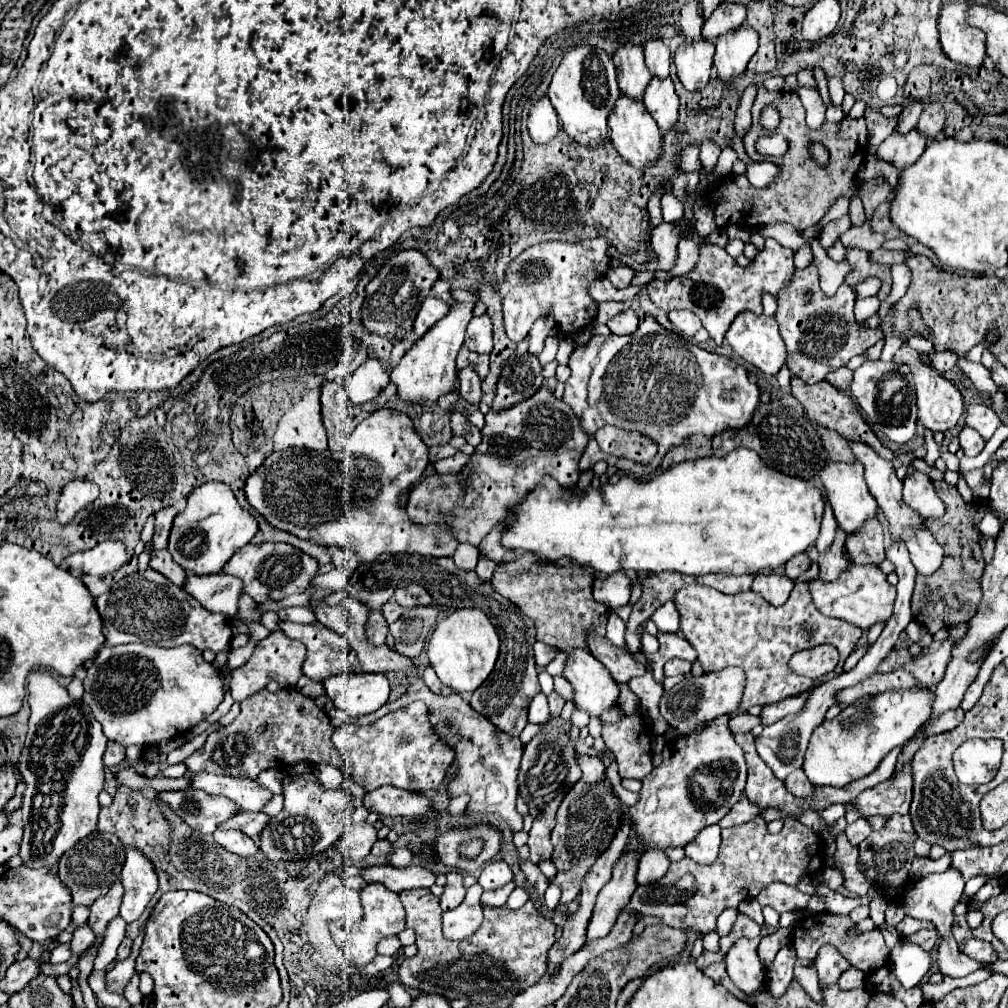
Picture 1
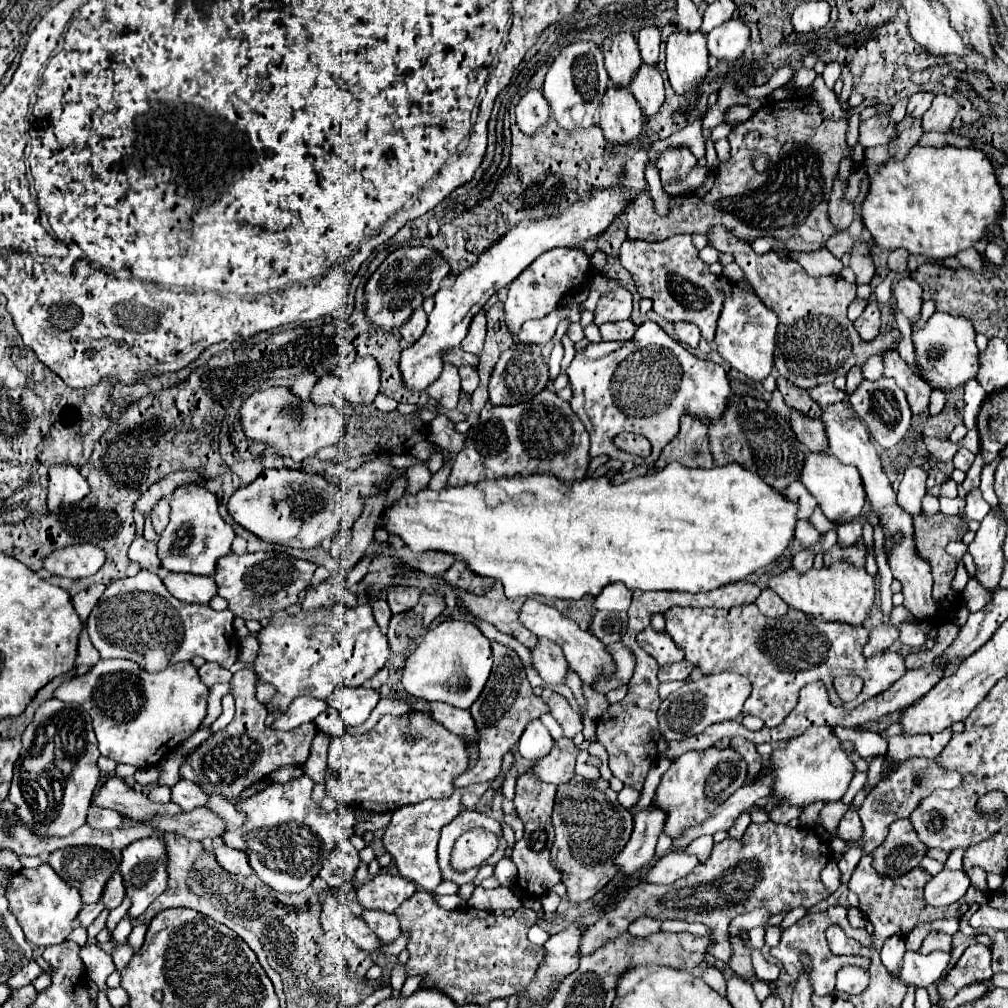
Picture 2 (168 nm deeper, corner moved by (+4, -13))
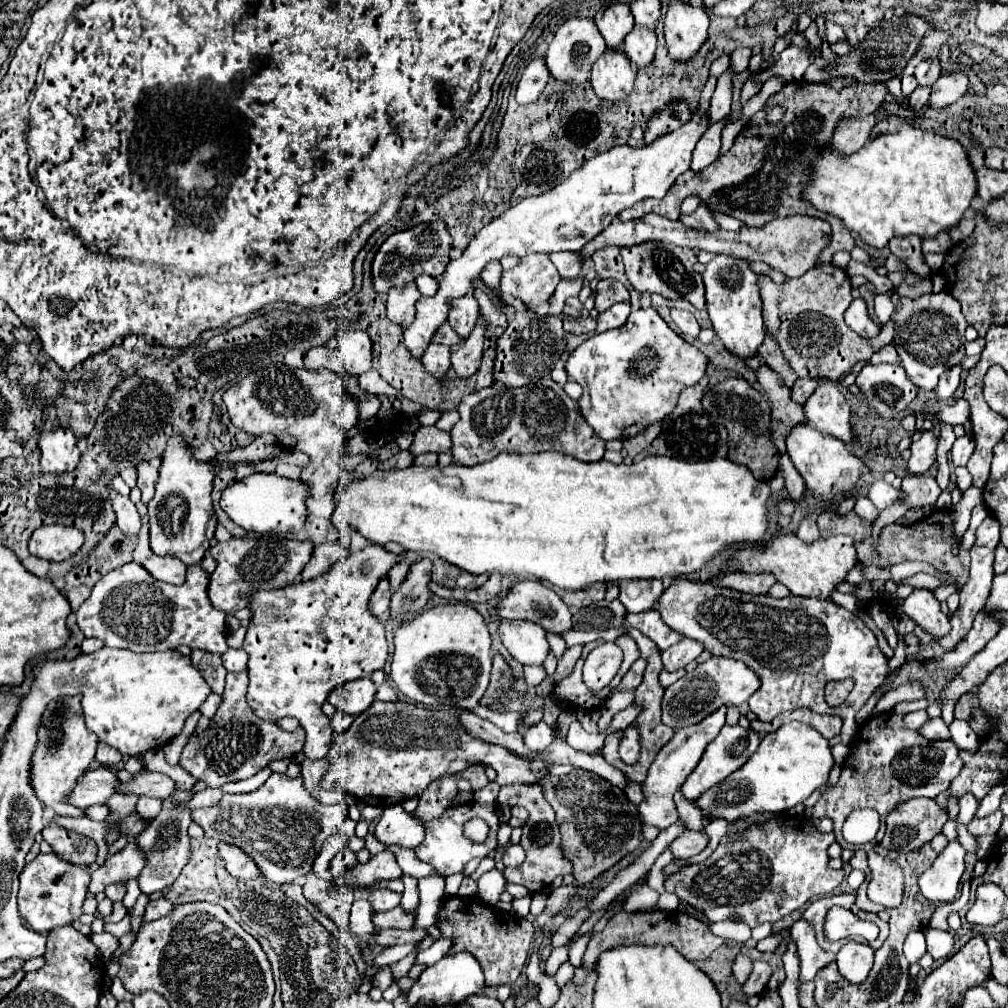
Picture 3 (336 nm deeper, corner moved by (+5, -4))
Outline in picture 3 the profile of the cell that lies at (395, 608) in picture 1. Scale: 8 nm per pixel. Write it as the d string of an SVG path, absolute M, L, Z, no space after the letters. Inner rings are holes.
M383 577L375 589L375 593L371 595L371 601L369 601L369 609L373 615L381 617L383 613L389 611L389 597L391 597L391 591L389 591L389 581L387 577Z

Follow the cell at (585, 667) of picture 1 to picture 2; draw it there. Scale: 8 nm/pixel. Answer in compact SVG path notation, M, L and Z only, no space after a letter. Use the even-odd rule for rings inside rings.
M542 638L536 644L536 648L532 650L532 658L534 658L534 668L540 672L542 680L548 686L564 686L566 684L566 674L570 672L570 664L566 662L560 646Z

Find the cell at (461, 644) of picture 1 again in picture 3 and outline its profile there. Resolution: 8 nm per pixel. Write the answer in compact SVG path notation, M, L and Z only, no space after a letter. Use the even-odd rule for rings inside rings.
M465 601L441 603L413 621L403 621L395 631L391 679L415 703L473 711L489 685L491 661L491 639L483 617Z

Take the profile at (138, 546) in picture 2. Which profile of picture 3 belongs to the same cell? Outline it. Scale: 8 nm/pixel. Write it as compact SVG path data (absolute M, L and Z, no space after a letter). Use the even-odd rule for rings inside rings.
M107 487L107 491L109 491L109 499L113 503L115 523L119 525L119 529L123 529L123 533L139 533L139 529L141 529L141 517L137 513L135 505L129 501L129 497L121 495L113 487Z

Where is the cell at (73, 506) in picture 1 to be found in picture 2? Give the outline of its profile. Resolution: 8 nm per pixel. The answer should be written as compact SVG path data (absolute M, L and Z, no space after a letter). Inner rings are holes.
M56 464L50 468L48 478L48 510L58 512L64 506L76 504L86 498L90 484L78 468L70 464Z

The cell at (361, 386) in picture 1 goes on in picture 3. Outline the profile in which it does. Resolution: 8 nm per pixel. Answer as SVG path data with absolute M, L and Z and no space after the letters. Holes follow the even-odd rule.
M337 331L339 357L349 375L361 375L371 369L373 343L365 331Z

